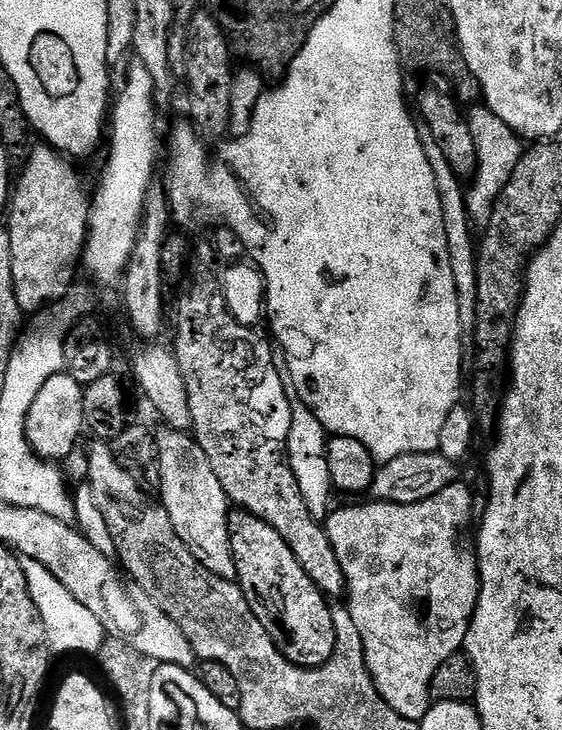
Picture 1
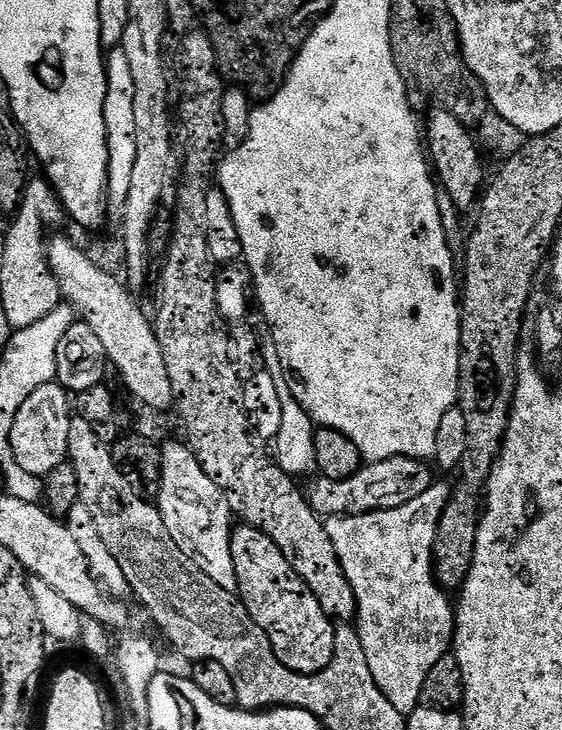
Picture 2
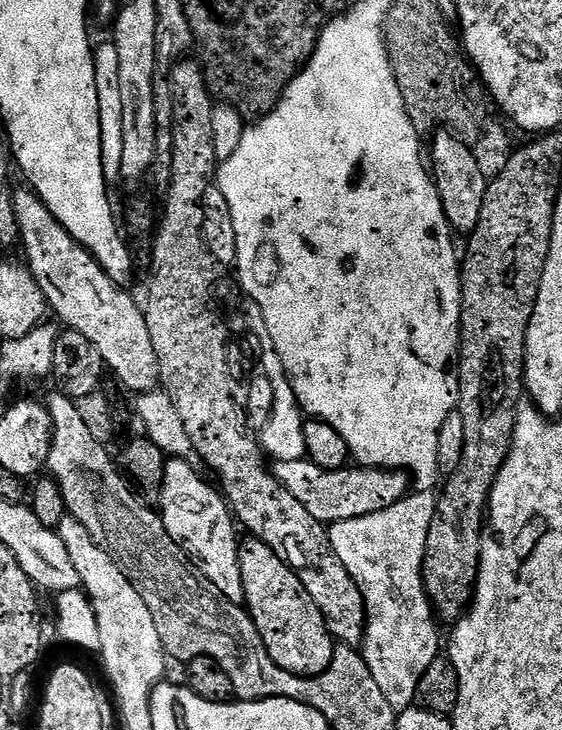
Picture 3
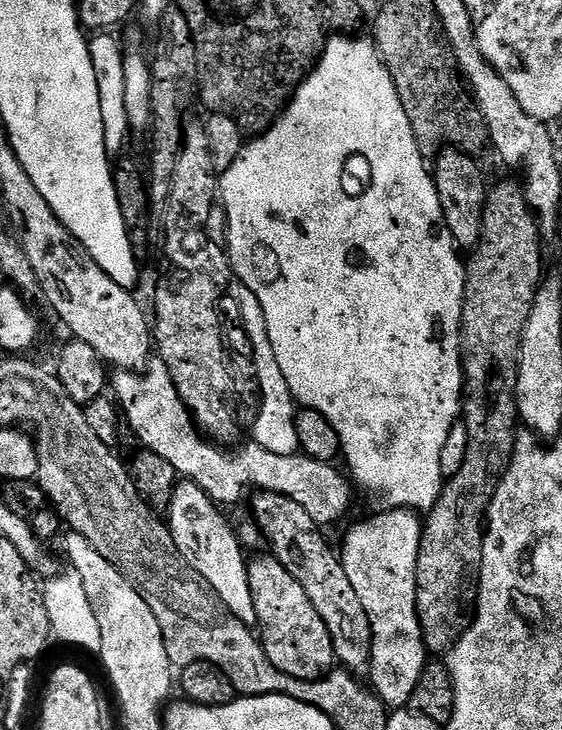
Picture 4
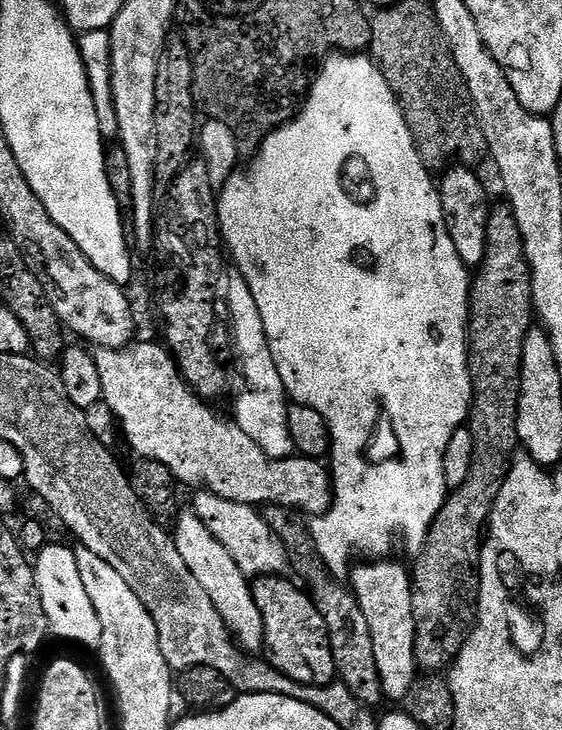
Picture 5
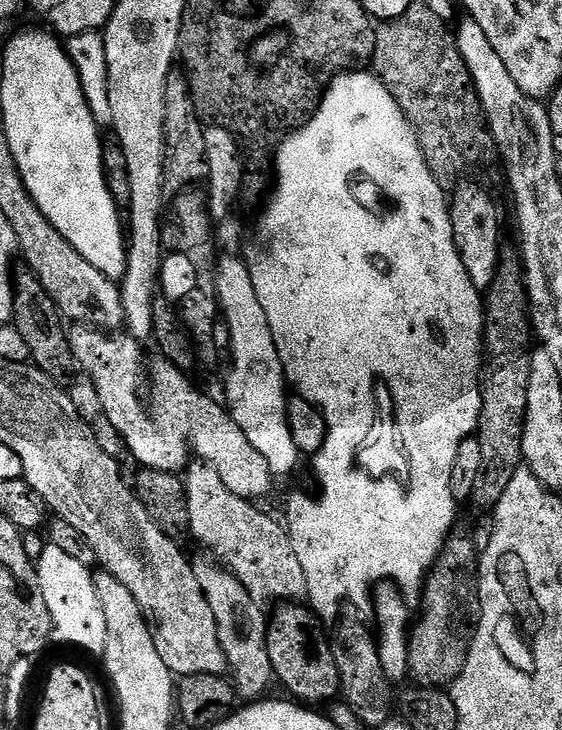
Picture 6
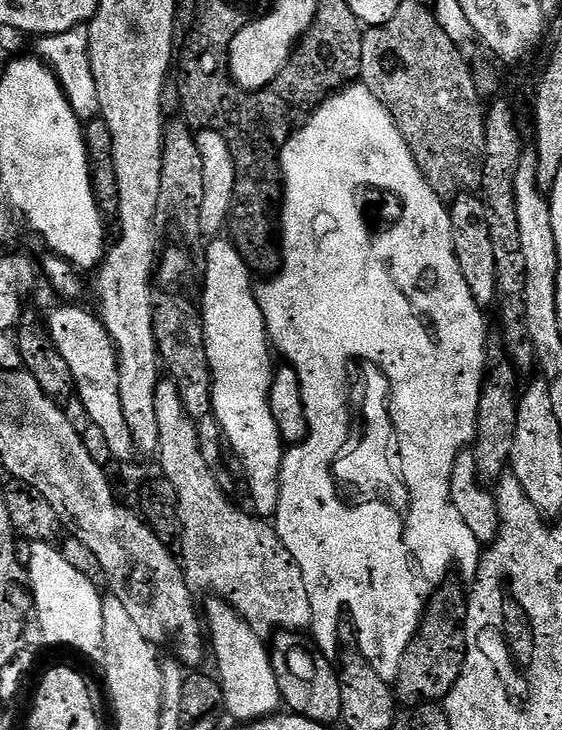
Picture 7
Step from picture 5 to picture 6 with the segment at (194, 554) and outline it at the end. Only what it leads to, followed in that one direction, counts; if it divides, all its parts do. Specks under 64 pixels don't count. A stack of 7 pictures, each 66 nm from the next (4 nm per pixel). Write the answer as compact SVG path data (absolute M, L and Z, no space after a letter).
M197 563L196 577L206 594L206 602L210 602L210 610L214 610L214 622L218 626L218 642L228 659L234 687L243 699L245 696L245 701L252 702L263 697L267 693L264 691L274 684L274 673L268 653L269 617L266 612L264 616L263 610L260 609L263 607L256 597L251 596L247 588L242 586L238 577L223 567L212 564Z

